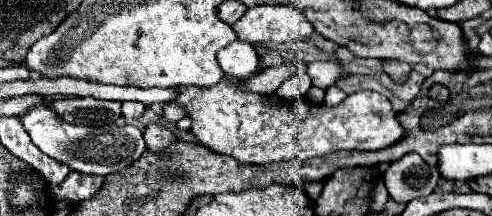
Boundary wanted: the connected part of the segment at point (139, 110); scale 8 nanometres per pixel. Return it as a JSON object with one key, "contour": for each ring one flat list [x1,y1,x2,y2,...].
{"contour":[[123,102,123,116,125,118,139,118,145,112,145,106,141,102]]}

